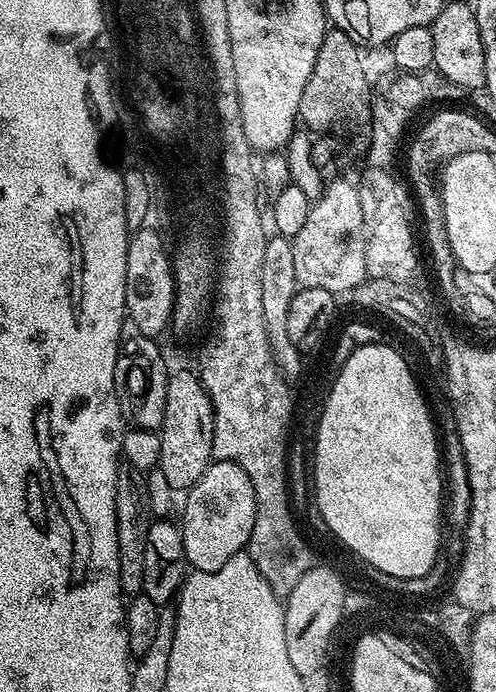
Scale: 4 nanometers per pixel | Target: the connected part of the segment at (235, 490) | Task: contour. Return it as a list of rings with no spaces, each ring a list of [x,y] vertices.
[[[216,460],[185,496],[180,525],[189,567],[202,573],[222,570],[230,558],[247,547],[254,528],[256,499],[250,476],[232,460]]]

